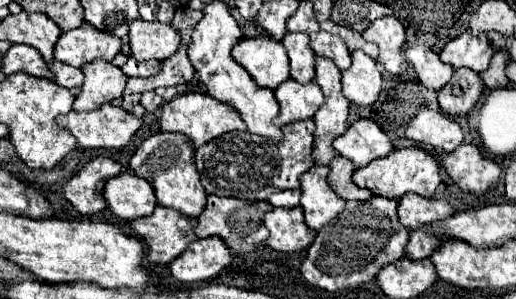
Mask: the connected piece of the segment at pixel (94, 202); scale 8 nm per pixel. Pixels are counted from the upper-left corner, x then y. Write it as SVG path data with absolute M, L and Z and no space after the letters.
M96 157L80 169L66 185L64 197L80 215L94 215L106 207L102 187L110 177L116 177L122 165L110 157Z

